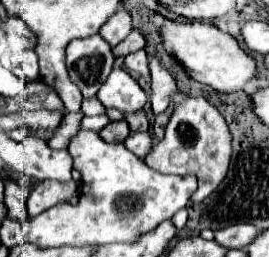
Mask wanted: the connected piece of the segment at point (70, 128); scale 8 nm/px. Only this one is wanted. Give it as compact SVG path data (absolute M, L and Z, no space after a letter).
M77 111L77 113L65 113L61 125L55 129L53 137L49 139L49 147L51 149L65 149L69 145L69 139L77 133L77 129L81 125L81 119L83 119L81 111Z

